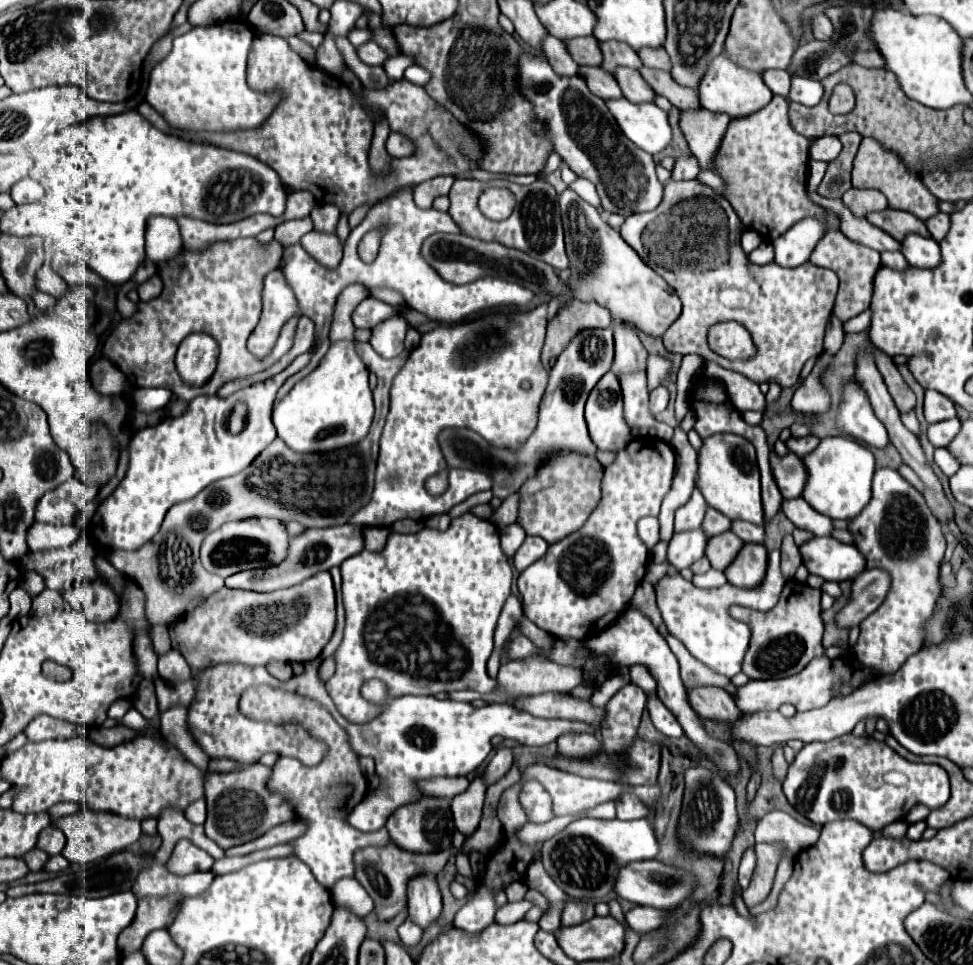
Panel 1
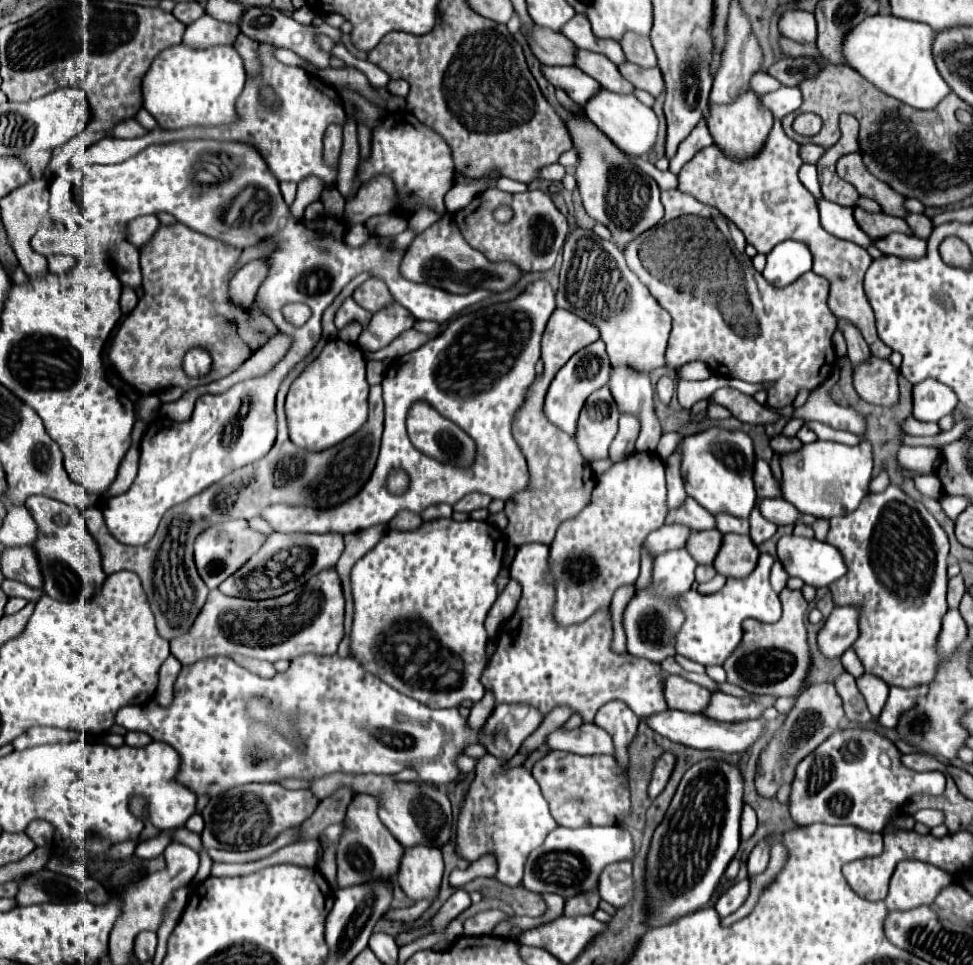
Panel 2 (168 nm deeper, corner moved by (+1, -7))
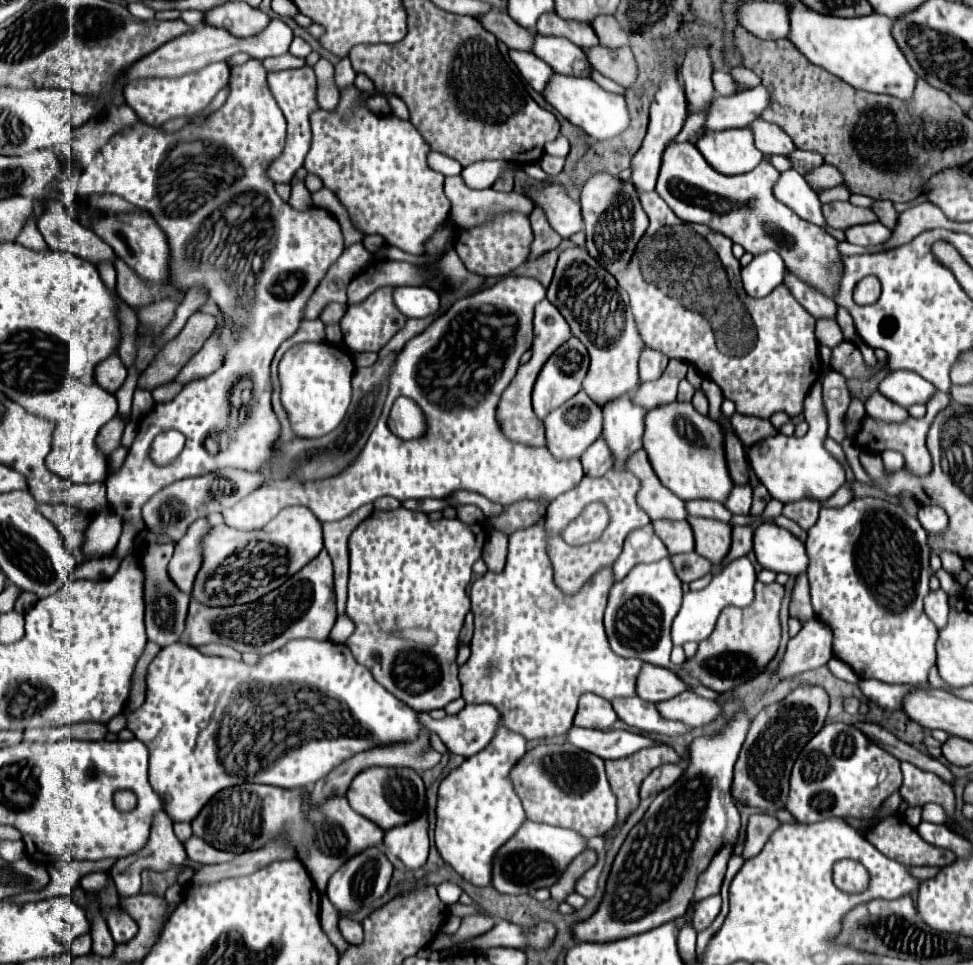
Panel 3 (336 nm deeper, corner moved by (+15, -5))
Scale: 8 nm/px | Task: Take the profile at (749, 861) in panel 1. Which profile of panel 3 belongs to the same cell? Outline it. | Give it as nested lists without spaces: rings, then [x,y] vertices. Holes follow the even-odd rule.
[[[719,894],[709,896],[709,898],[701,900],[699,904],[695,904],[695,912],[693,912],[693,926],[695,926],[695,930],[699,932],[699,930],[707,928],[715,920],[719,910],[721,910],[721,896]]]

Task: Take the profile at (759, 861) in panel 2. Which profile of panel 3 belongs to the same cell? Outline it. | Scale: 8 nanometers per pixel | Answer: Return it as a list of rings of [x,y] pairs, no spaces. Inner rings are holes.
[[[753,814],[747,824],[747,838],[743,848],[743,858],[749,860],[761,852],[773,830],[779,826],[779,820],[769,814]]]

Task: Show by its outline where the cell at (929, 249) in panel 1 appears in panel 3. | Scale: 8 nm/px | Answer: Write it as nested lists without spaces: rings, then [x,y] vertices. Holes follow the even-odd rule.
[[[879,222],[847,228],[845,234],[847,234],[847,240],[857,246],[877,246],[891,238],[891,230],[887,226],[881,226]]]

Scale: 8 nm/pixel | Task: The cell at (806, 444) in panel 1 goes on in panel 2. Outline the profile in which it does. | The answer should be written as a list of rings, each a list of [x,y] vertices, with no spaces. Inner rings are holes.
[[[777,434],[777,436],[771,438],[769,446],[771,446],[771,450],[773,450],[775,454],[783,454],[783,452],[799,450],[799,448],[801,448],[801,442],[799,442],[799,438],[795,438],[795,436],[793,436],[793,438],[787,438],[787,436],[783,436],[783,434]]]

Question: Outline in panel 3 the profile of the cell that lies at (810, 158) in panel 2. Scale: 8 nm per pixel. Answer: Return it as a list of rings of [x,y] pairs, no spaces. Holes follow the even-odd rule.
[[[755,120],[753,124],[749,124],[755,136],[755,144],[763,154],[781,154],[787,156],[795,150],[793,140],[775,124],[769,124],[765,120]]]

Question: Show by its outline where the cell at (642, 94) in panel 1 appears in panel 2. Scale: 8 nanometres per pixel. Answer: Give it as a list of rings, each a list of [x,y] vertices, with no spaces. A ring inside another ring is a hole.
[[[575,50],[575,66],[595,78],[603,88],[617,92],[617,94],[631,94],[633,86],[619,74],[617,66],[607,60],[607,56],[587,52],[587,50]]]

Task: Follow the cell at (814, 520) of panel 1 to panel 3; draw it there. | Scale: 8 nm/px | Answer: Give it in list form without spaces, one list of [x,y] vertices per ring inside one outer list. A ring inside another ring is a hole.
[[[733,486],[725,508],[731,514],[749,514],[751,510],[751,486]]]

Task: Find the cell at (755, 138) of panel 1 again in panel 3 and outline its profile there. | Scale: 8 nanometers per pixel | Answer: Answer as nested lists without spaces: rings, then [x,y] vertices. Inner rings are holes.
[[[683,142],[667,146],[655,190],[681,220],[707,224],[751,254],[777,250],[789,272],[797,274],[797,278],[827,298],[835,298],[843,276],[843,260],[837,250],[839,242],[825,228],[801,220],[789,206],[773,198],[773,182],[777,182],[777,178],[779,172],[769,162],[769,156],[763,156],[763,162],[751,172],[725,176],[713,170],[691,142]]]

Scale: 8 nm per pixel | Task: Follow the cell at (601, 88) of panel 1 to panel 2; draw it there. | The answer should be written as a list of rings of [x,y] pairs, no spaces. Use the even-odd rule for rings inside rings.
[[[541,66],[541,72],[549,84],[563,88],[567,96],[579,106],[583,106],[601,88],[599,82],[595,82],[585,72],[579,72],[575,66]]]

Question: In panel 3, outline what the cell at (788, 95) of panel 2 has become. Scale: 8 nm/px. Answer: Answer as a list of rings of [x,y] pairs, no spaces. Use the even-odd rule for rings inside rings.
[[[763,84],[751,90],[737,92],[733,96],[717,96],[709,110],[705,128],[699,134],[695,134],[691,142],[695,142],[707,130],[727,130],[727,128],[749,126],[749,122],[755,122],[757,118],[761,118],[761,112],[767,106],[771,106],[771,102],[773,98]]]

